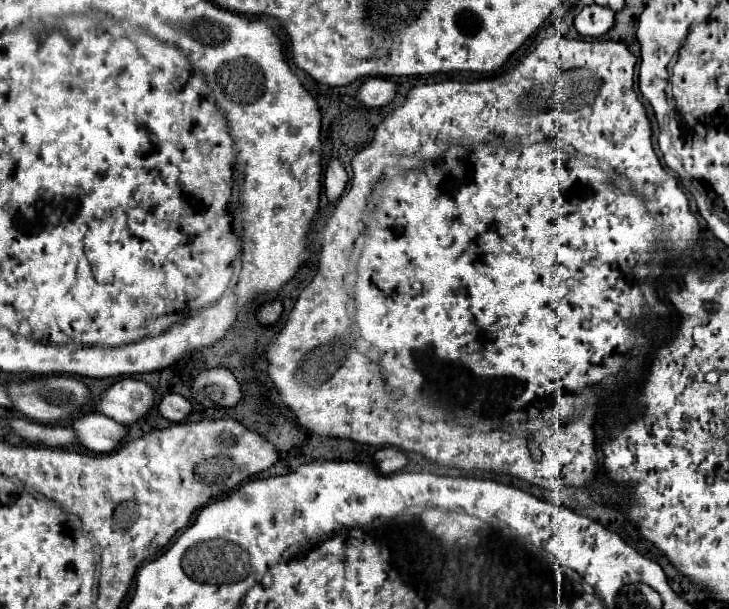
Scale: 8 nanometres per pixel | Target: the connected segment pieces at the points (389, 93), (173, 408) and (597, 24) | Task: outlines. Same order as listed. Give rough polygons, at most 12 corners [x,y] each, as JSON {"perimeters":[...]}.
{"perimeters":[[[368,78],[358,90],[366,108],[382,108],[394,100],[392,80]],[[166,394],[158,410],[170,422],[180,424],[192,414],[190,400]],[[590,4],[576,18],[582,36],[602,36],[614,26],[614,12]]]}

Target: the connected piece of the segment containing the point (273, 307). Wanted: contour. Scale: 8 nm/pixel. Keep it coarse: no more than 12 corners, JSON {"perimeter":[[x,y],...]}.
{"perimeter":[[278,300],[262,304],[256,318],[262,326],[274,326],[282,316]]}

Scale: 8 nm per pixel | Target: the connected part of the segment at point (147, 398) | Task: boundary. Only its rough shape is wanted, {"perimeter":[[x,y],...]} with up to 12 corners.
{"perimeter":[[122,378],[96,408],[124,426],[142,420],[154,404],[150,384]]}

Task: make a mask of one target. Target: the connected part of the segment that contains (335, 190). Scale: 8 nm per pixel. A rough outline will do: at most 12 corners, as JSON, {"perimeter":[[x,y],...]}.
{"perimeter":[[330,160],[324,190],[330,202],[342,196],[348,174],[342,162]]}

